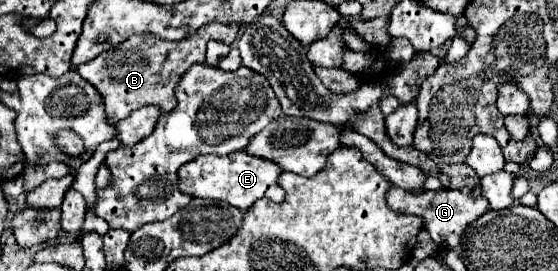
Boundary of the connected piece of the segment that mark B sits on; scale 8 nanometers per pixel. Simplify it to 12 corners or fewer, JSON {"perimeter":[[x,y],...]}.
{"perimeter":[[206,23],[182,41],[130,39],[78,65],[112,123],[150,103],[168,113],[174,87],[204,63],[210,39],[236,23]]}

